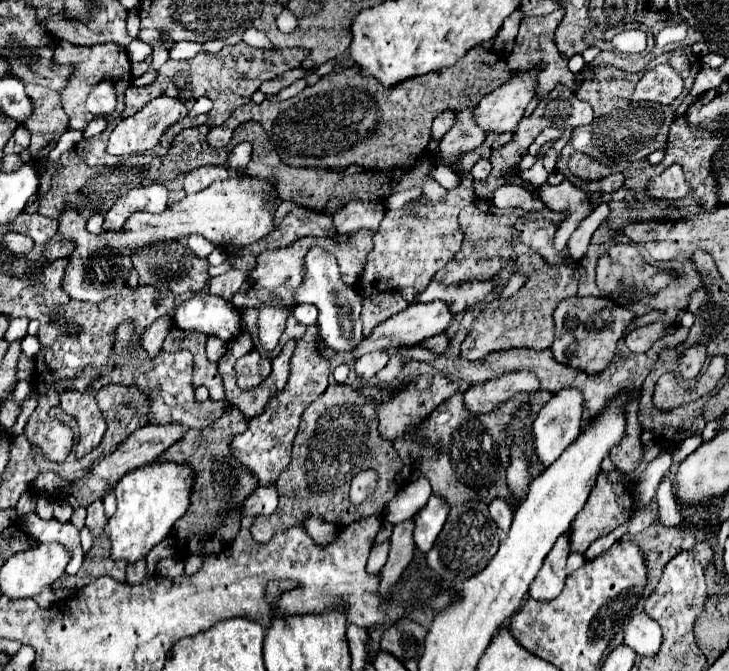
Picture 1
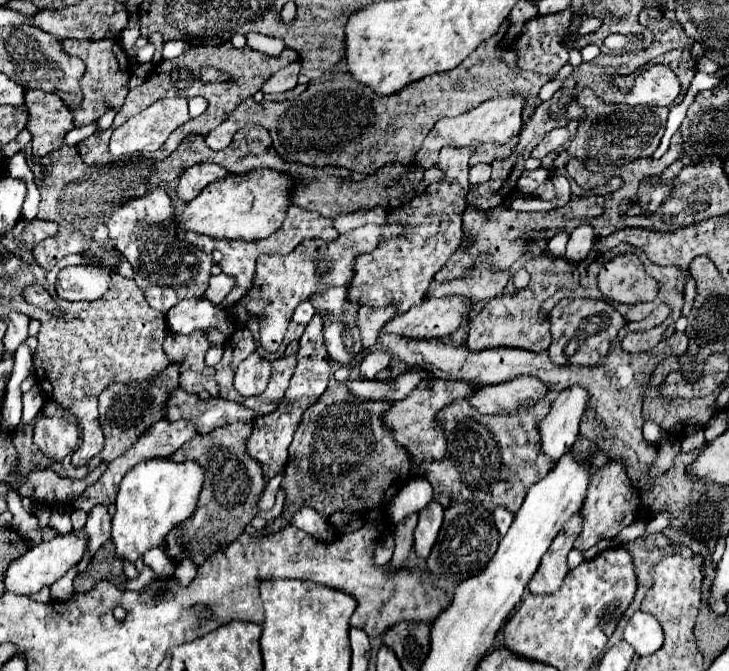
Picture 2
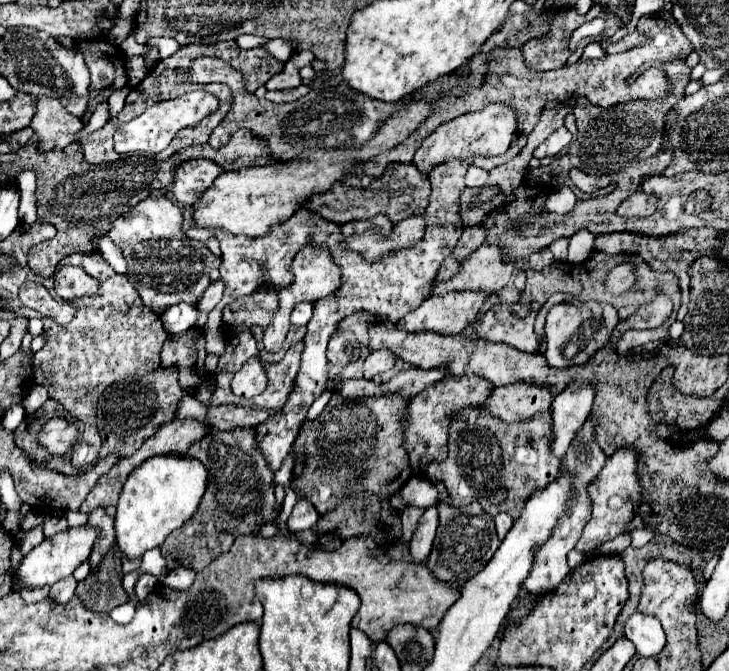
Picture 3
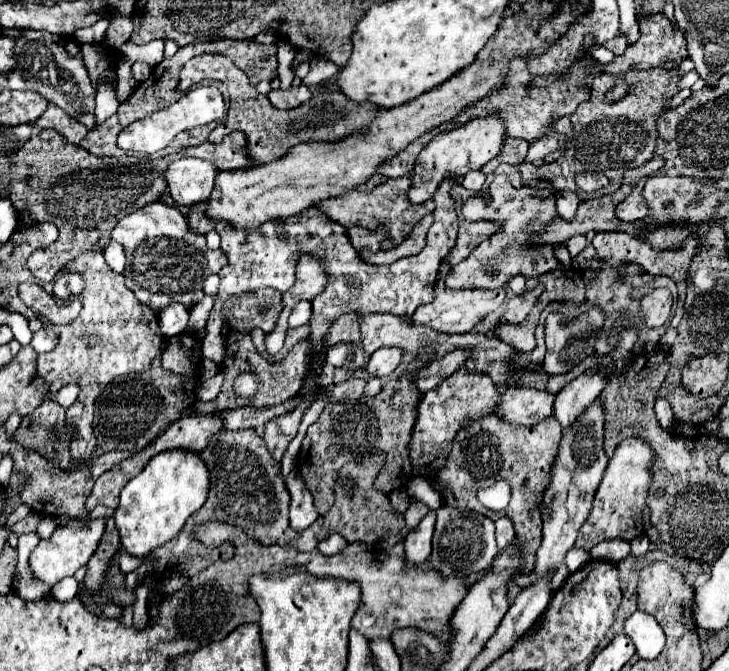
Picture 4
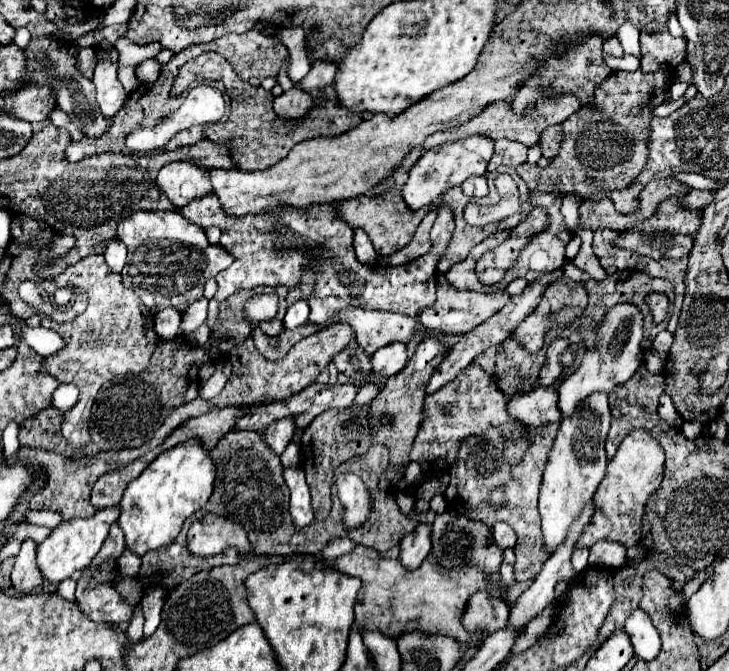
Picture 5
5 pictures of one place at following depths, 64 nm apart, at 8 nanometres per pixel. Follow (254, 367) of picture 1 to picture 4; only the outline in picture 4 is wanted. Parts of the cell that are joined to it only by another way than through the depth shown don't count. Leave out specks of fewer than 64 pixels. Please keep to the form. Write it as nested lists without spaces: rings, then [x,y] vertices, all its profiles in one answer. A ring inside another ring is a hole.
[[[246,372],[236,380],[236,392],[240,396],[252,396],[256,392],[256,384],[258,384],[258,378],[252,372]]]

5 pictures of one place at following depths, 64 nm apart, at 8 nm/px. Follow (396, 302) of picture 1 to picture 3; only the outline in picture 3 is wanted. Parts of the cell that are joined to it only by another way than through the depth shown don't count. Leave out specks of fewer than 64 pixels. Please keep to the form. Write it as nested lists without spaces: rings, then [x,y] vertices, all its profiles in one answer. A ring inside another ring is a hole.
[[[354,312],[354,314],[346,316],[346,318],[342,318],[342,320],[338,322],[336,330],[338,330],[338,332],[352,330],[352,332],[356,334],[358,342],[360,342],[362,346],[366,346],[366,344],[368,344],[368,328],[370,328],[370,324],[372,324],[374,318],[376,318],[376,316],[370,314],[370,312]]]

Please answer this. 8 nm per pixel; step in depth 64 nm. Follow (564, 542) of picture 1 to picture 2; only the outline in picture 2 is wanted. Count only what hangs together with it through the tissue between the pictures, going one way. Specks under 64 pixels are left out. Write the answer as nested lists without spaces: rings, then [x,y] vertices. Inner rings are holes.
[[[576,512],[576,516],[572,516],[572,520],[568,520],[568,524],[564,524],[564,528],[558,532],[556,540],[552,540],[548,552],[540,560],[536,576],[532,576],[532,580],[528,582],[528,590],[532,594],[552,594],[562,586],[562,580],[570,570],[566,564],[566,556],[572,550],[576,536],[580,534],[582,522],[584,518],[580,516],[580,512]]]

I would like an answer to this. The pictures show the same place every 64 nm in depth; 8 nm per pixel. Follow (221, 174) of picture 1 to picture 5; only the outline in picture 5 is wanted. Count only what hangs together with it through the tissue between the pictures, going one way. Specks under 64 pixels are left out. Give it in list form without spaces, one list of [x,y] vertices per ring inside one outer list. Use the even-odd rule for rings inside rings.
[[[172,162],[166,164],[156,178],[156,188],[166,194],[166,198],[176,206],[182,208],[194,198],[206,196],[212,192],[210,176],[206,168],[200,168],[192,162]]]

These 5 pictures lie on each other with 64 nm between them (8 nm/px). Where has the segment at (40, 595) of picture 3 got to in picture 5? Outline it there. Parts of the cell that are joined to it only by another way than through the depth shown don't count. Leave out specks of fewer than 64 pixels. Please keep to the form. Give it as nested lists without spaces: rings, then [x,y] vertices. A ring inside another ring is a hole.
[[[20,548],[18,556],[16,556],[16,562],[14,562],[14,568],[12,568],[12,576],[10,576],[12,578],[12,586],[16,590],[28,592],[28,590],[32,590],[32,588],[42,584],[42,574],[36,568],[34,552],[36,550]]]

